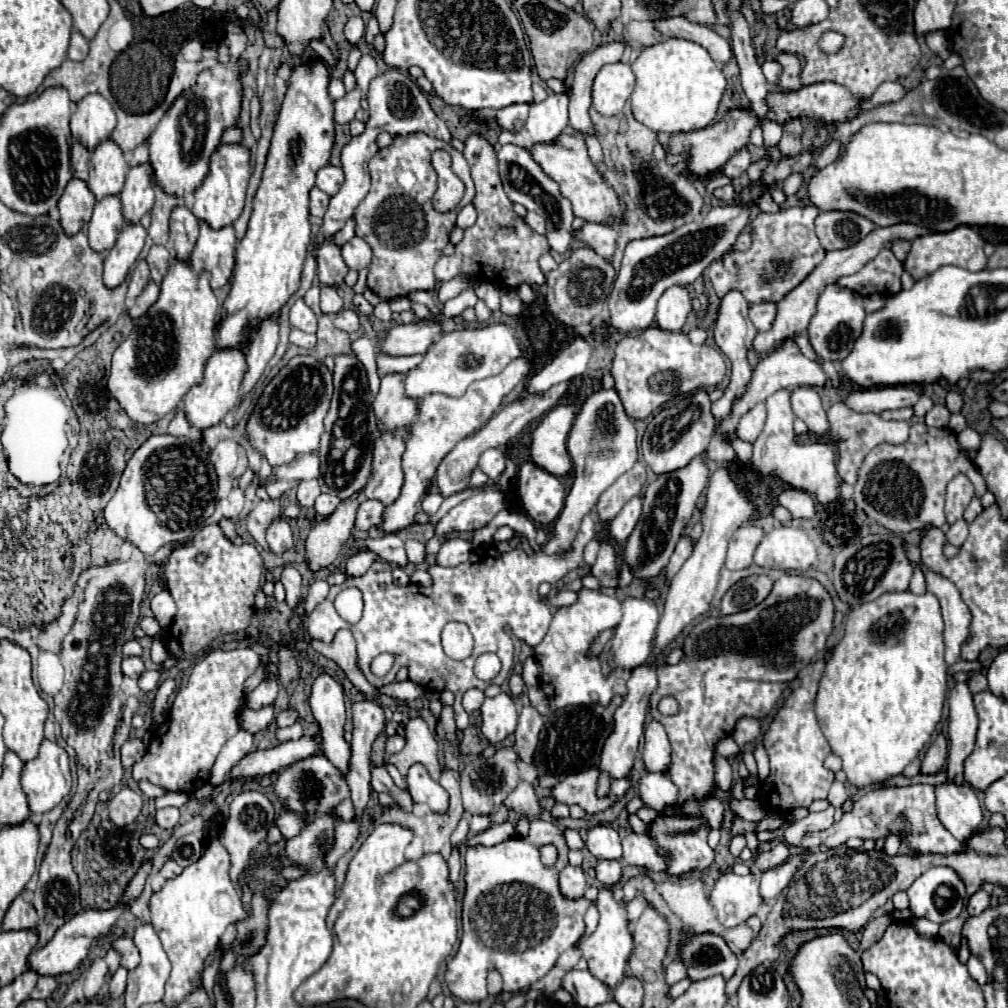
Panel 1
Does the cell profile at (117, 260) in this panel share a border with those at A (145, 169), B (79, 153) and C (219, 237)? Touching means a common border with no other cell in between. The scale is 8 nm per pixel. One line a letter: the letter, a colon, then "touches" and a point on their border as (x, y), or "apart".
A: touches (133, 222)
B: apart
C: apart

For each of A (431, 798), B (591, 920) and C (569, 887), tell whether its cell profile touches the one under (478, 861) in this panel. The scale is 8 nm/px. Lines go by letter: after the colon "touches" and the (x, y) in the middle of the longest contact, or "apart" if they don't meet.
A: apart
B: touches (584, 922)
C: touches (569, 897)

